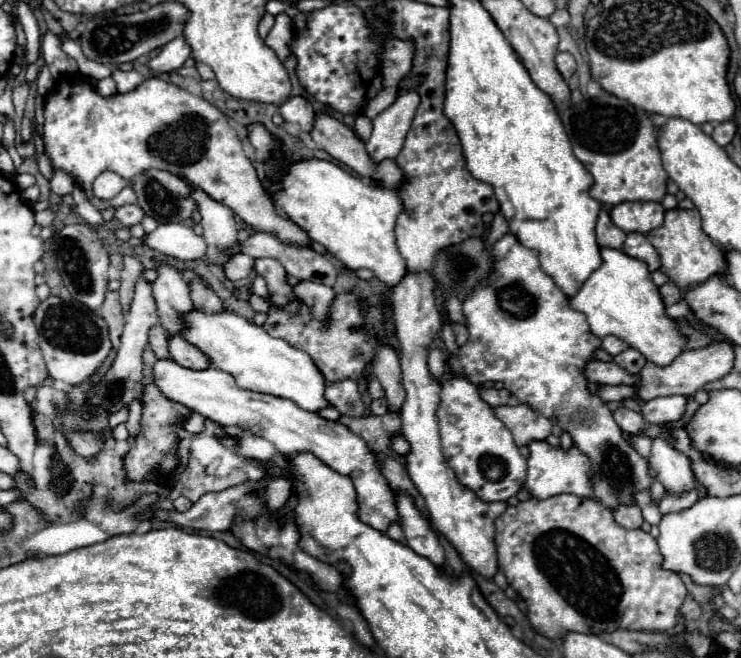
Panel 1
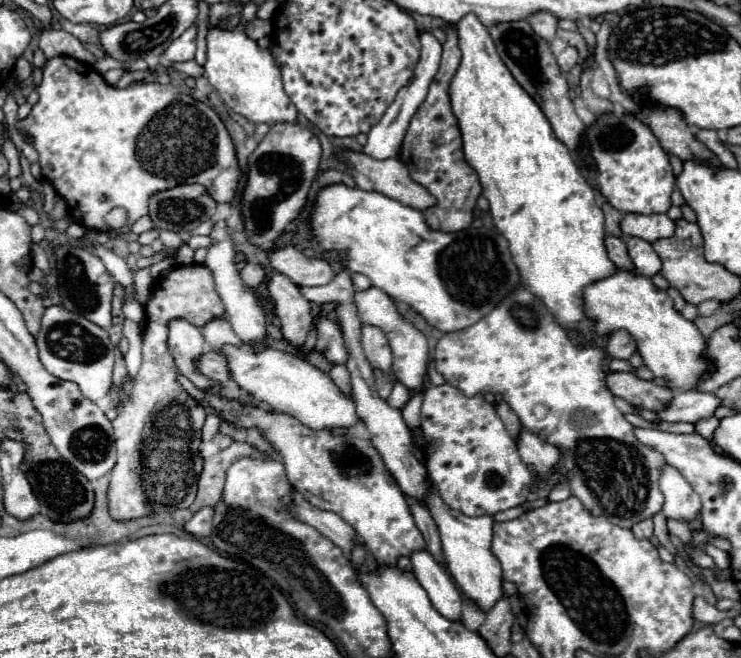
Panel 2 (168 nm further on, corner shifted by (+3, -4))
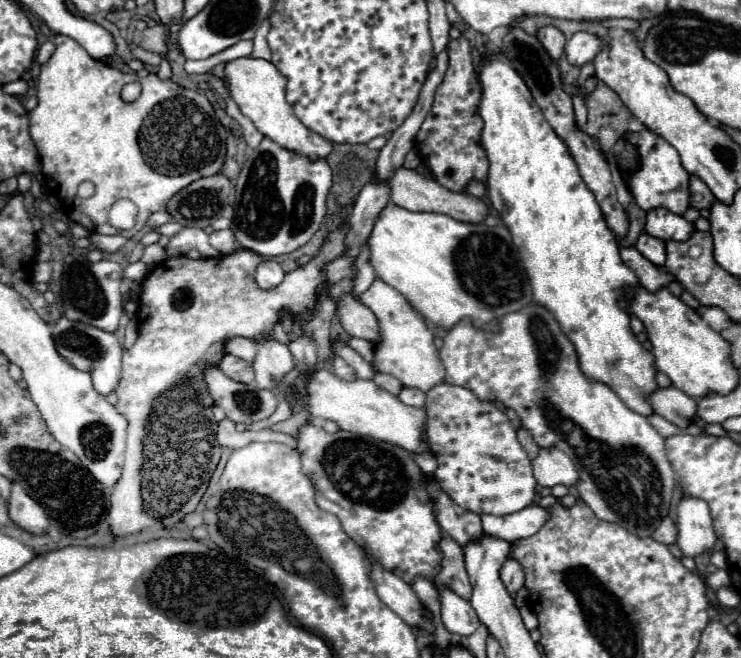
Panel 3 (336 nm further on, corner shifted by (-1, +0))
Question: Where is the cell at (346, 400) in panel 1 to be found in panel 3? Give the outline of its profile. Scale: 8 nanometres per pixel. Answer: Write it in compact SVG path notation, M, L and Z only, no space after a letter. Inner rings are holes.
M334 357L332 371L334 371L334 375L338 375L338 377L344 379L344 381L354 381L354 379L356 379L354 369L352 369L344 359L340 359L340 357Z

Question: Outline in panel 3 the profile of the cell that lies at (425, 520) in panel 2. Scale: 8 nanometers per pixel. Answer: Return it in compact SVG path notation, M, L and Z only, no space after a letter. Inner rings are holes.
M442 533L442 539L438 543L438 549L442 553L442 571L436 575L434 585L446 585L450 587L454 593L458 593L464 599L470 599L472 595L472 587L464 569L464 553L462 547L448 537L446 533Z

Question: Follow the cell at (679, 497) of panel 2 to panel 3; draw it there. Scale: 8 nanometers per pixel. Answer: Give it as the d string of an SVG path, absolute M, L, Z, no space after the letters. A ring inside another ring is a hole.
M682 493L678 505L678 547L684 555L700 555L710 551L716 543L716 535L712 529L712 517L706 501L698 497L688 497Z

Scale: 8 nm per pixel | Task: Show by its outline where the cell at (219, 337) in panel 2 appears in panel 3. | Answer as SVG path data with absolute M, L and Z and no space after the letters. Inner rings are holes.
M246 337L228 339L228 341L224 343L224 349L226 349L226 353L230 353L230 355L234 355L234 357L240 357L240 359L244 359L244 361L252 361L254 355L256 355L256 351L258 351L256 343L254 343L252 339L246 339Z

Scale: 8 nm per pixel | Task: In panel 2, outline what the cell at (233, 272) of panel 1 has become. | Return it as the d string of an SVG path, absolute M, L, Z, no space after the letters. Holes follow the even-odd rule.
M246 263L242 273L240 273L242 281L248 285L248 287L260 287L262 283L266 283L266 269L262 265L256 265L256 263Z

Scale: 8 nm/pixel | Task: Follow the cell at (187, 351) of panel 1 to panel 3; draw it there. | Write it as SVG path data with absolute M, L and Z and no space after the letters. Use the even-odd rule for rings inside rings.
M224 355L218 363L218 367L234 381L240 381L240 383L250 383L254 379L254 369L252 369L252 363L248 361L242 361L234 355Z

